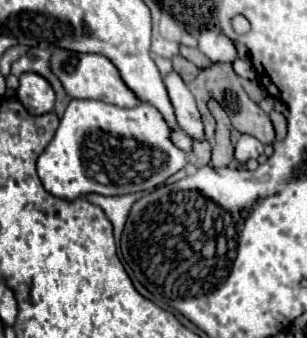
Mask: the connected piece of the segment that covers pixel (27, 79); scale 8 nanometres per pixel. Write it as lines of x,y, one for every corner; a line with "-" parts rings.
22,74
16,94
18,94
18,100
26,106
26,110
30,110
30,114
34,116
52,112
54,108
54,98
56,98
54,90
38,74

